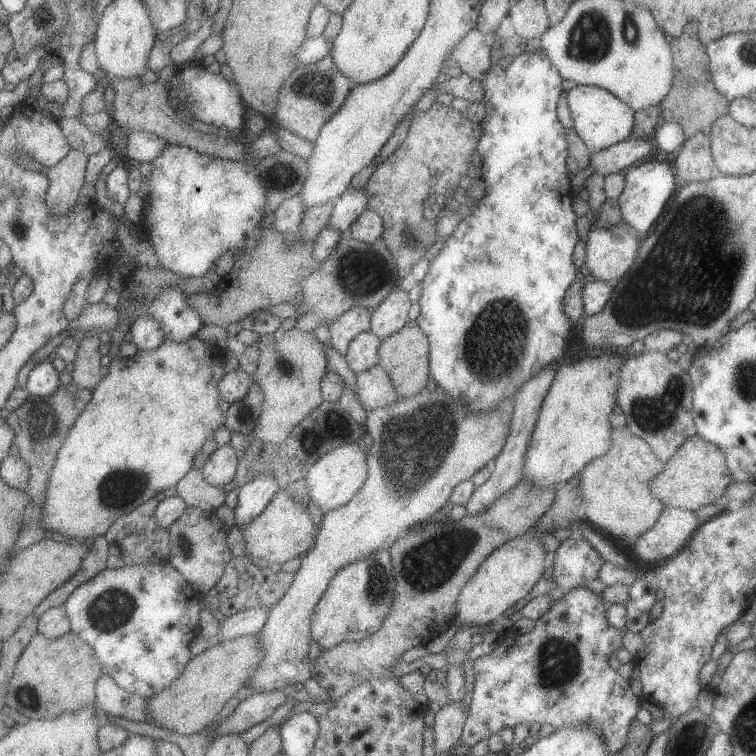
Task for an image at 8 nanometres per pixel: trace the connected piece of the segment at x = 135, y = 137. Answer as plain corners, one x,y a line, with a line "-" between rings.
148,130
130,131
127,153
130,158
138,160
140,164
143,162
153,163
154,160
158,160
170,143
161,136
158,136
158,134
148,132

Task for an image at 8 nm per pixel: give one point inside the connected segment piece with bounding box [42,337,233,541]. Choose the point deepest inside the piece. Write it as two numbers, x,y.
153,414

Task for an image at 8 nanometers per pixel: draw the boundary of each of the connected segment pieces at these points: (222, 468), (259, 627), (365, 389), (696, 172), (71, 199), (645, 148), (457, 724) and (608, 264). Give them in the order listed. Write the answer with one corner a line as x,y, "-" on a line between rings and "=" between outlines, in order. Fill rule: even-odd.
232,443
221,446
206,468
203,468
208,482
214,486
228,486
237,478
241,455
=
252,608
246,612
226,617
222,620
222,632
220,632
220,640
232,640
242,636
250,636
250,634
260,634
271,617
270,608
=
380,364
372,370
360,373
357,378
357,386
359,387
358,396
366,410
388,408
400,400
398,388
390,372
=
696,132
687,138
674,162
676,184
678,188
684,186
686,180
692,182
708,182
712,180
717,171
711,150
711,138
703,132
=
73,149
57,167
50,169
48,204
52,214
66,216
76,208
87,183
90,161
91,156
86,152
=
630,136
614,146
591,153
590,167
594,174
608,176
608,174
625,172
638,160
646,158
652,152
650,139
=
463,700
458,702
449,702
435,714
434,746
435,754
444,754
444,752
453,752
456,746
461,743
462,728
465,727
466,712
=
626,224
615,228
593,228
589,232
586,242
586,266
590,269
591,278
605,282
617,281
630,270
636,256
642,238
638,238
632,228

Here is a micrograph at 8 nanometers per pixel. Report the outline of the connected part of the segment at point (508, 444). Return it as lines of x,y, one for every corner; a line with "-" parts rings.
548,364
548,366
544,366
542,372
536,372
515,394
513,398
513,417
509,425
510,434
508,434
506,438
502,452
492,460
490,478
488,478
484,484
476,487
472,498
465,504
468,514
482,514
482,512
488,510
488,508
492,506
492,503
496,502
500,496
504,496
508,490
512,490
512,488
522,480
524,458
526,458
526,452
528,452
528,446
530,446
530,440
532,440
532,432
534,432
534,428
536,428
536,421
539,418
542,403
546,398
548,390
550,390
550,385
554,380
556,371
556,365

